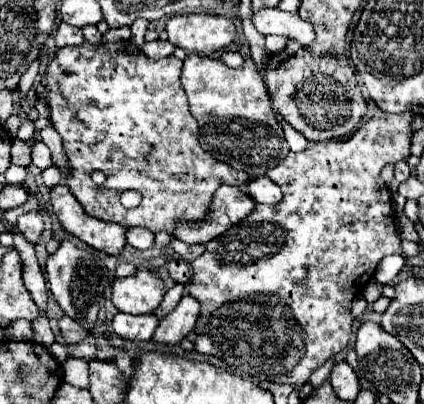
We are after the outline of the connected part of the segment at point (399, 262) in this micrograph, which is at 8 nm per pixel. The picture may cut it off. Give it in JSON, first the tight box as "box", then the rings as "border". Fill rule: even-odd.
{"box":[374,256,404,284],"border":[[[386,256],[386,258],[380,262],[374,278],[376,278],[378,282],[382,282],[382,284],[390,284],[392,278],[394,278],[402,268],[404,268],[404,258],[402,258],[402,256]]]}

